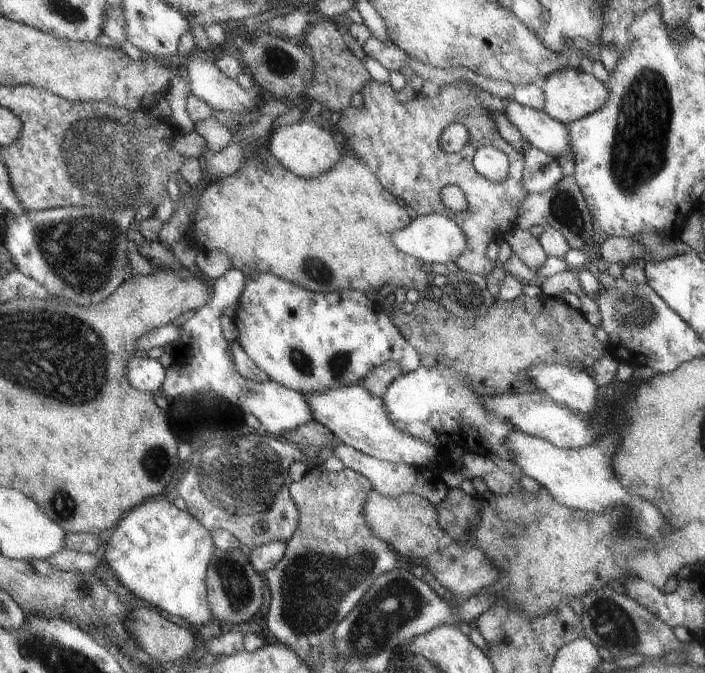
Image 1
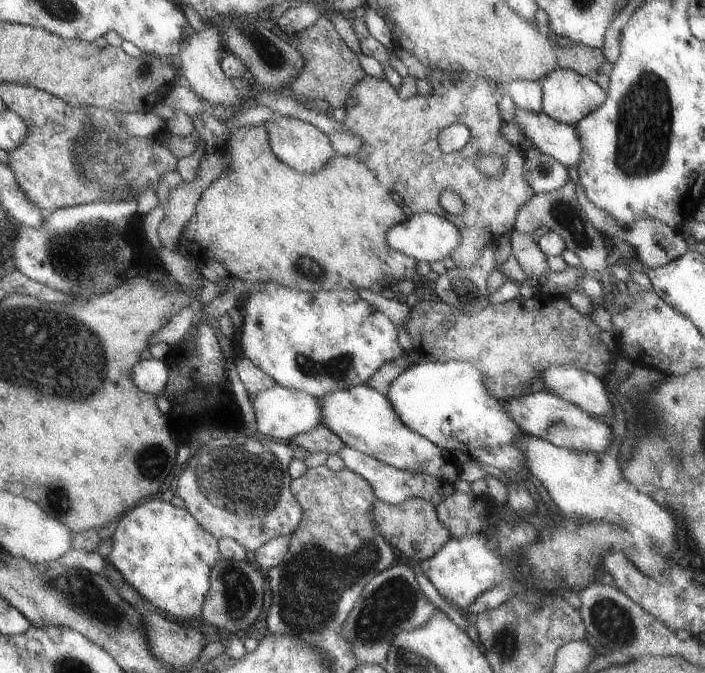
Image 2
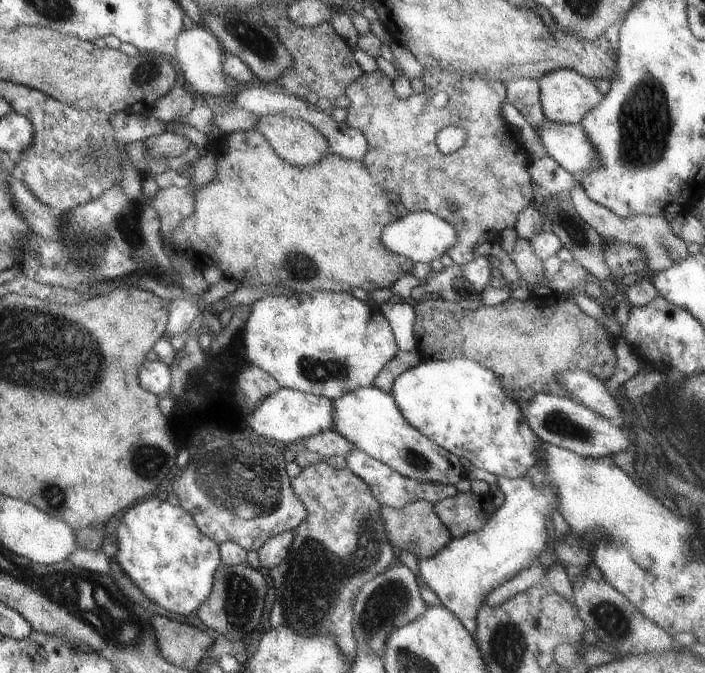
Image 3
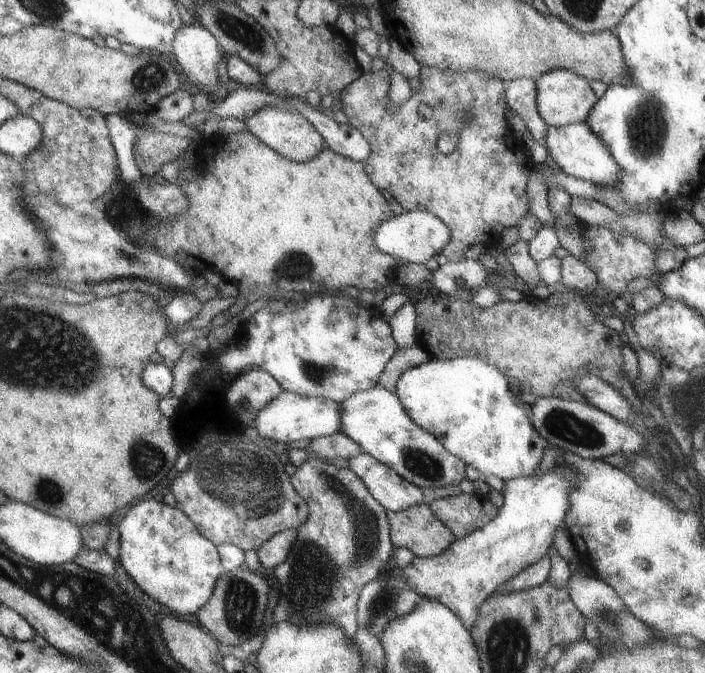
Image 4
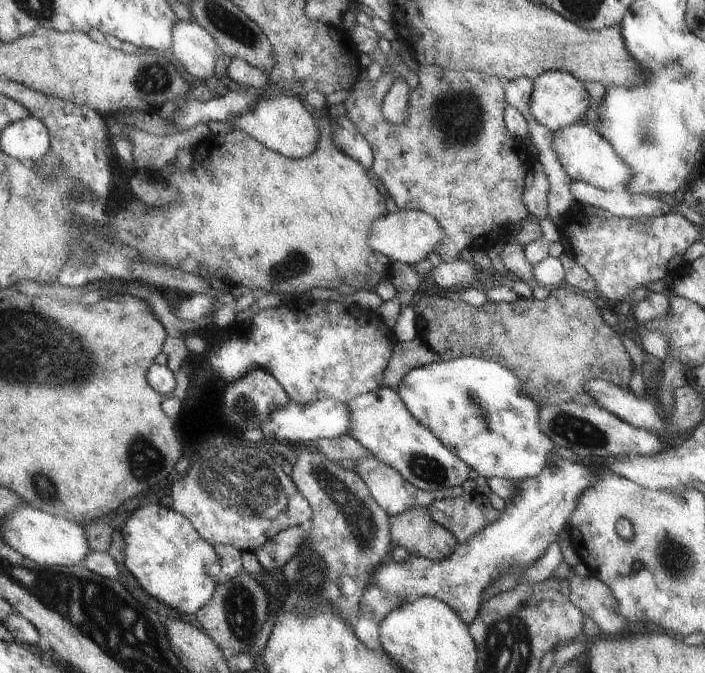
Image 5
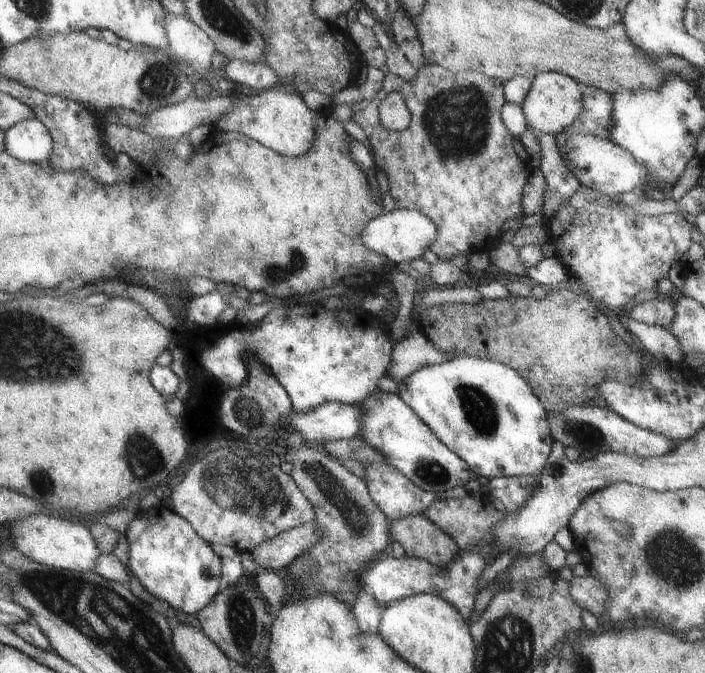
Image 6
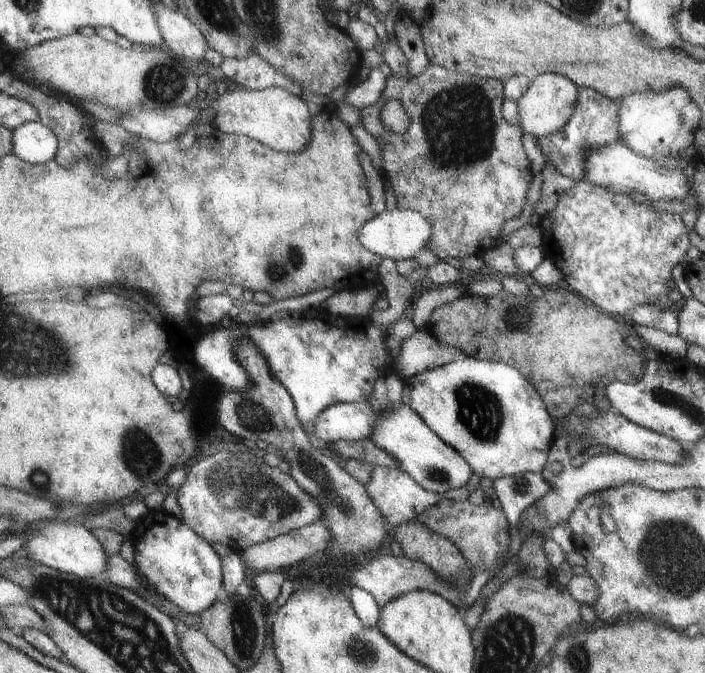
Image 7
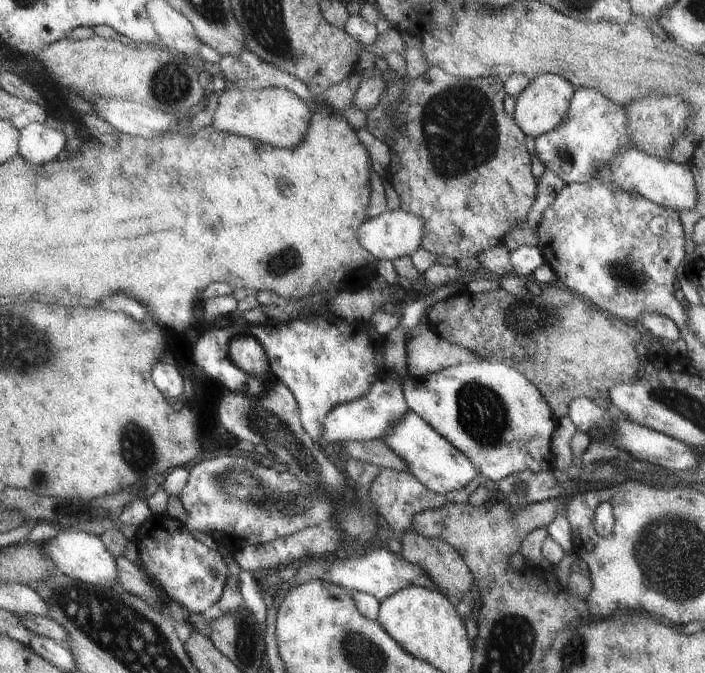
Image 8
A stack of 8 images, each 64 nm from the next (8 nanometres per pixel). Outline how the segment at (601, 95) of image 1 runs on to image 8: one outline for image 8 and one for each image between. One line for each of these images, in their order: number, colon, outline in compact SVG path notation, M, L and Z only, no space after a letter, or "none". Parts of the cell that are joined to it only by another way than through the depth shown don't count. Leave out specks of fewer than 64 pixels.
2: M555 70L541 84L545 92L543 112L567 126L575 126L607 100L607 92L591 76L575 70Z
3: M555 70L543 76L539 86L545 120L553 124L581 124L603 102L591 80L573 70Z
4: M553 70L551 74L543 74L543 78L537 80L537 114L549 128L563 128L587 122L591 110L599 104L589 84L591 84L589 80L573 76L567 70Z
5: M565 72L541 74L535 80L535 88L529 100L529 120L539 122L553 134L557 134L559 130L565 130L567 126L577 124L583 112L587 110L587 94L583 88L585 88L585 82L573 78L571 74L565 74Z
6: M547 72L547 74L541 74L539 78L535 78L529 94L525 96L525 100L521 104L527 130L531 130L537 138L541 134L551 134L551 136L561 134L563 128L567 124L571 124L571 120L581 110L581 100L579 98L581 98L583 90L585 90L585 86L575 84L575 80L571 80L563 74L557 74L557 72Z
7: M541 74L537 80L531 82L529 90L525 96L519 98L519 112L517 112L517 122L525 134L531 134L535 138L543 138L547 134L555 134L571 116L573 110L573 100L577 96L575 84L571 80L565 80L559 74Z
8: M543 74L537 80L533 80L533 84L519 98L515 98L513 118L517 120L519 128L527 136L537 140L539 136L559 128L559 124L563 122L563 118L565 118L565 114L569 110L573 94L575 94L575 86L571 82L567 82L561 74Z

